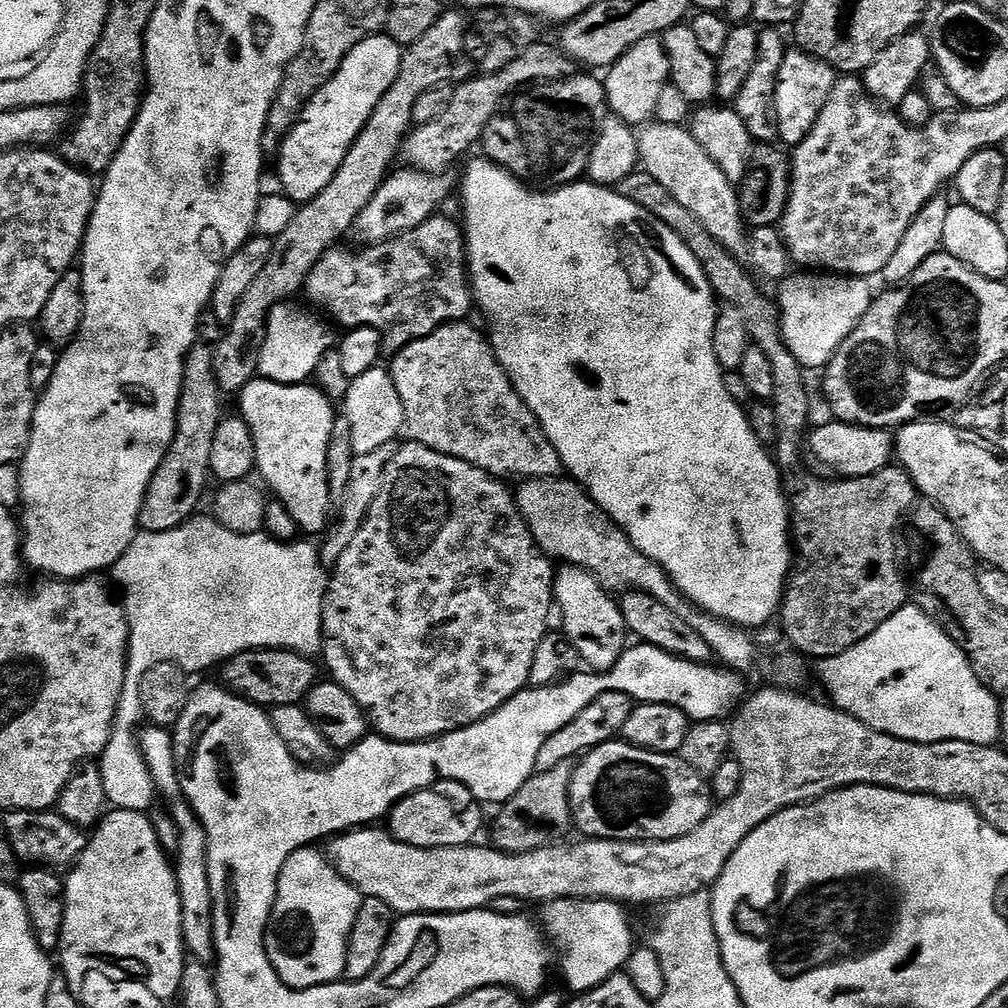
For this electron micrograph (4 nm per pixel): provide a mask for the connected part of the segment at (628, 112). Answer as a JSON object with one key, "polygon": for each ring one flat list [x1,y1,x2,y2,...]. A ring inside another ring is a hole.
{"polygon":[[651,36,630,46,630,50,607,69,603,81,611,115,633,126,647,125,655,117,661,90,670,83,670,58,666,58,663,39]]}

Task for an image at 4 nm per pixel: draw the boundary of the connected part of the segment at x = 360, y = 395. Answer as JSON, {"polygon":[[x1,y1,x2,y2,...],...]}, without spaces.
{"polygon":[[377,366,366,370,366,374,351,377,342,407,342,415,350,422,350,442,354,442,357,456,365,456,393,443,404,428,402,398,398,398,398,390,387,367]]}

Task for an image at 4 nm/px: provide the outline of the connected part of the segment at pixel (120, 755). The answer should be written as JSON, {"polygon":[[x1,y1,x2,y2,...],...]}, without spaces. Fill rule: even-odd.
{"polygon":[[197,514,192,517,192,519,185,522,180,528,175,528,174,530,166,530,165,532,145,532,141,531,138,535,132,539,130,546,120,558,118,562,114,565,114,573,116,572,116,584,115,587,118,589,120,587,119,595,122,597,122,603,124,606,124,613,126,614,126,622,128,623,128,673,126,674,126,682,122,686,122,698,118,700,118,710,116,711,116,717,114,718,114,726,112,727,112,733,110,734,110,742,106,746,104,753,98,758,98,767,100,773,102,774,102,783,106,786,106,798,108,799,109,805,113,809,121,808,122,810,130,810,131,812,142,812,148,814,153,811,154,805,152,803,155,800,158,800,158,793,156,787,154,786,154,778,150,778,150,770,146,766,144,761,144,755,140,749,140,737,137,735,138,729,141,727,141,724,144,720,144,711,142,710,142,696,141,688,142,681,146,678,146,673,149,670,152,670,154,666,164,665,164,664,177,664,179,668,184,671,185,674,193,674,192,672,204,672,207,668,212,668,217,664,217,666,223,665,225,662,232,659,233,656,242,654,243,652,249,652,255,648,283,648,286,652,299,652,300,655,306,656,309,658,315,657,321,651,322,648,322,610,324,609,324,594,326,591,326,572,320,563,320,554,317,548,317,545,312,542,304,542,308,544,298,544,299,542,285,542,282,540,276,540,274,537,265,534,263,531,255,532,254,534,234,534,230,530,226,530,222,525,220,525,217,520,215,520,211,515]]}

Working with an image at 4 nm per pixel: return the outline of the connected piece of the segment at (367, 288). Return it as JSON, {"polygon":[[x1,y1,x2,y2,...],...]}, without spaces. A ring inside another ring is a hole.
{"polygon":[[437,214,429,218,426,222,422,222,422,226,418,226,414,230,404,232,401,236,395,236,393,240,387,240,381,244,373,244,371,246,361,247,360,252,352,253,348,250,342,250,343,247,337,246,328,250,314,266,314,270,307,276,307,282,304,287,305,297,308,296,316,305,317,309,324,309,333,318,342,325,343,329,351,330,354,328,373,328,378,330,382,341,382,348,385,353,395,354,401,352,406,345,414,342,418,338,426,338,426,334,434,334,434,330,438,330,444,324,458,324,469,319,468,316,474,312,474,301,472,298,472,285,468,275,468,265,466,263,466,253,464,250,464,233,461,225,456,224,452,220,447,220,443,214]]}

